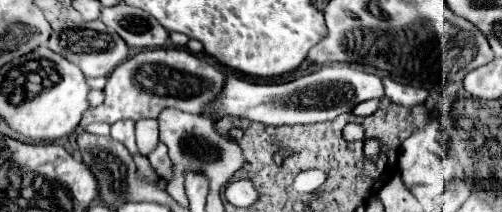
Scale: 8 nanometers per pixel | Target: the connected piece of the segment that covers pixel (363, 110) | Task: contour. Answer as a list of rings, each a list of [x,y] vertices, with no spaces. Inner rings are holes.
[[[381,100],[361,102],[361,104],[357,104],[357,106],[353,108],[353,114],[355,114],[355,116],[369,116],[369,114],[373,114],[373,112],[379,108],[379,104],[381,104]]]

